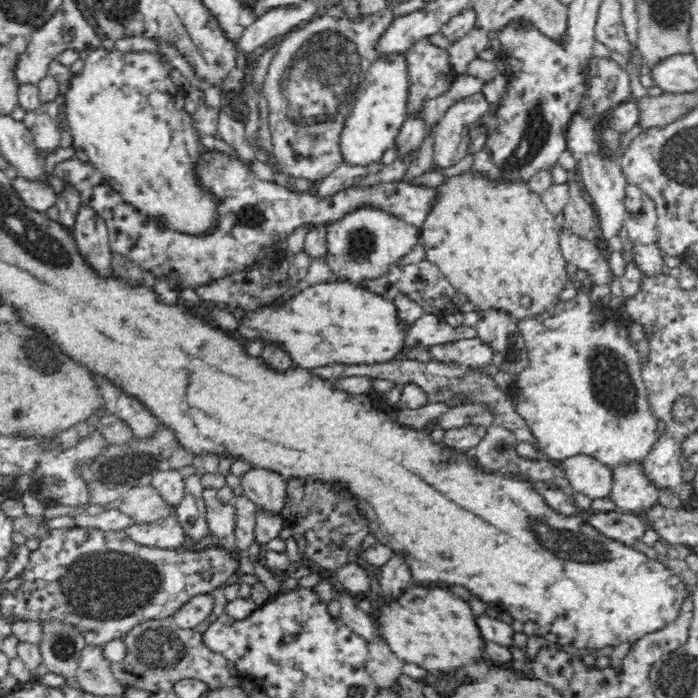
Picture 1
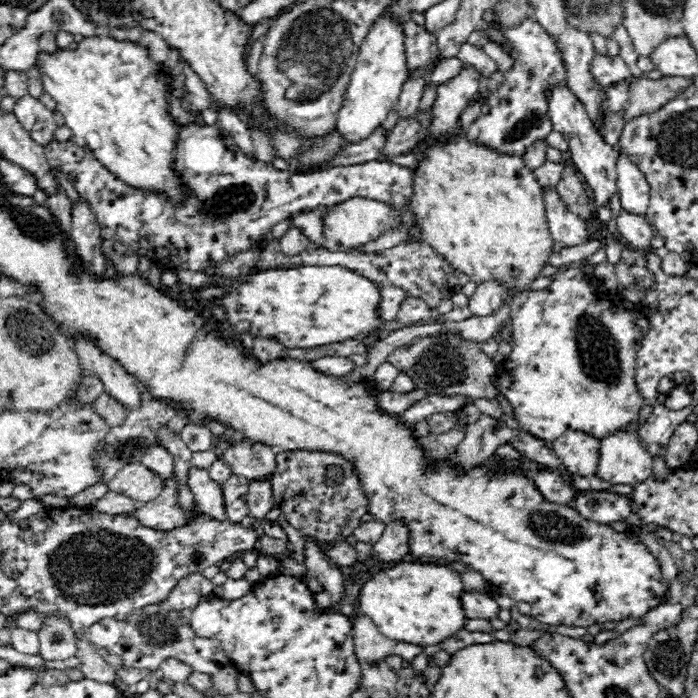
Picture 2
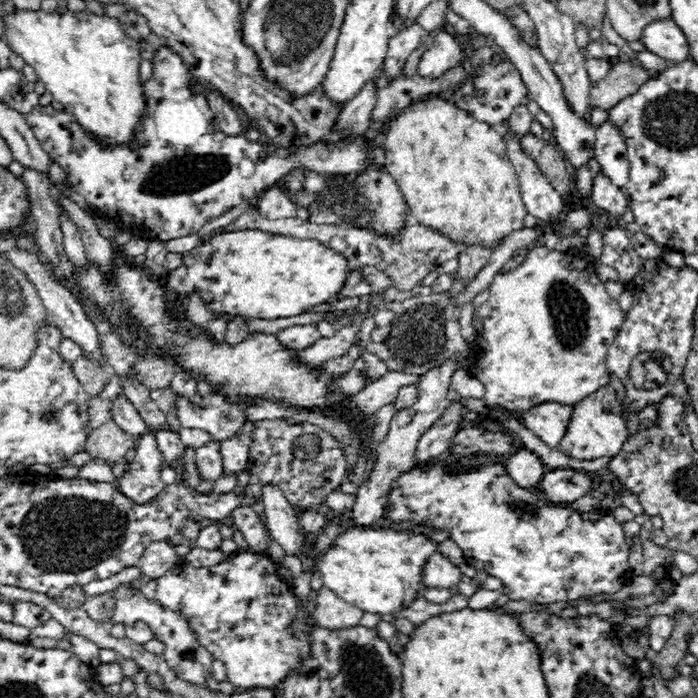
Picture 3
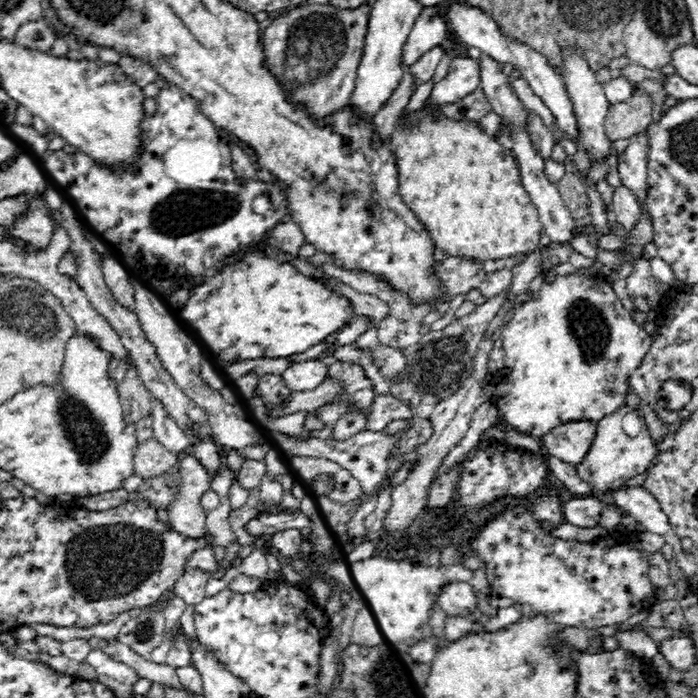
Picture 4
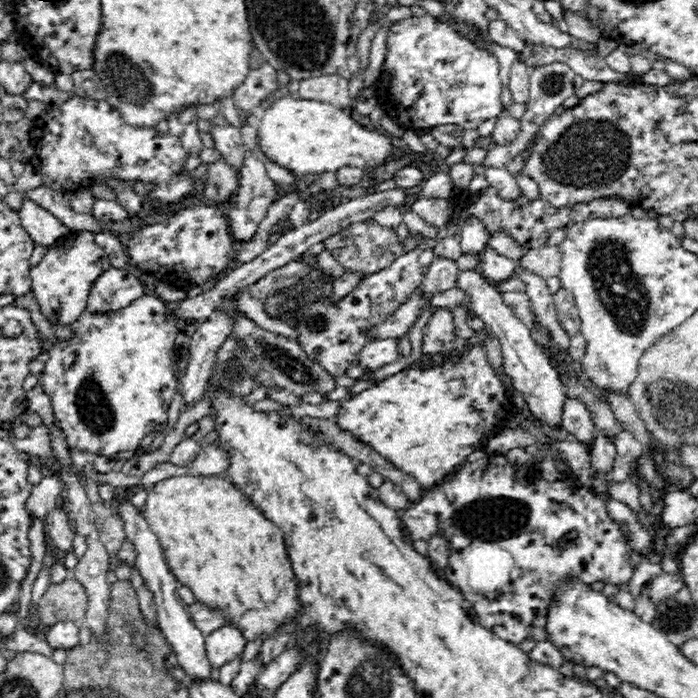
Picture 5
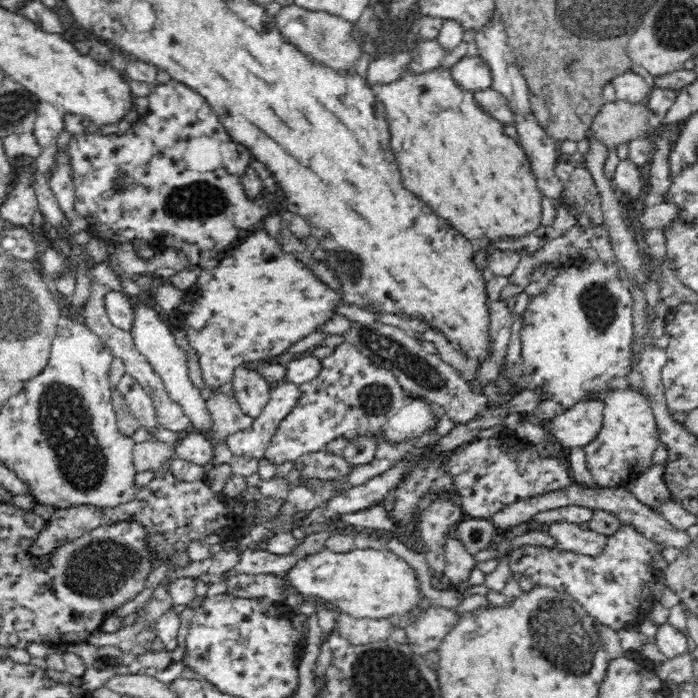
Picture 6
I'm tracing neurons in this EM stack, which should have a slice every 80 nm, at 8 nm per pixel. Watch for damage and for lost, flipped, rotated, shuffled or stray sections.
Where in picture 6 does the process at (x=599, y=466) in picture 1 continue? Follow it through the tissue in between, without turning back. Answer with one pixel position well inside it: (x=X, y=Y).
(x=576, y=427)

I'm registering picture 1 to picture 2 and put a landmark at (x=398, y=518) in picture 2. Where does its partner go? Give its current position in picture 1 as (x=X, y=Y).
(x=407, y=537)

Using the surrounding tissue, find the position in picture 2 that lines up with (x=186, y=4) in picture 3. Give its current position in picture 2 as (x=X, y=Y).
(x=205, y=35)

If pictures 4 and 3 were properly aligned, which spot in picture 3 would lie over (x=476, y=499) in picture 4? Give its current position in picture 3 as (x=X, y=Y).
(x=455, y=469)

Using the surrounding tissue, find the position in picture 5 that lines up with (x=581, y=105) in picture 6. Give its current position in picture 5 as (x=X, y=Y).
(x=108, y=616)

